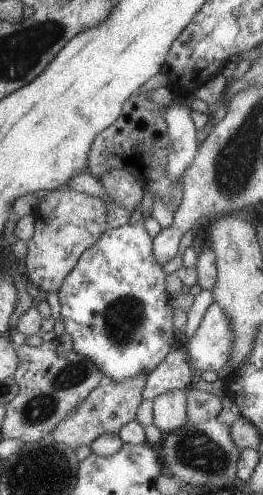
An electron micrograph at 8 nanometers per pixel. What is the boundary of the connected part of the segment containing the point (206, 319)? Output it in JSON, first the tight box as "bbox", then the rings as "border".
{"bbox":[188,302,234,371],"border":[[[216,302],[208,307],[193,339],[188,342],[188,357],[192,367],[198,371],[220,371],[229,361],[234,334],[230,327],[229,317]]]}

